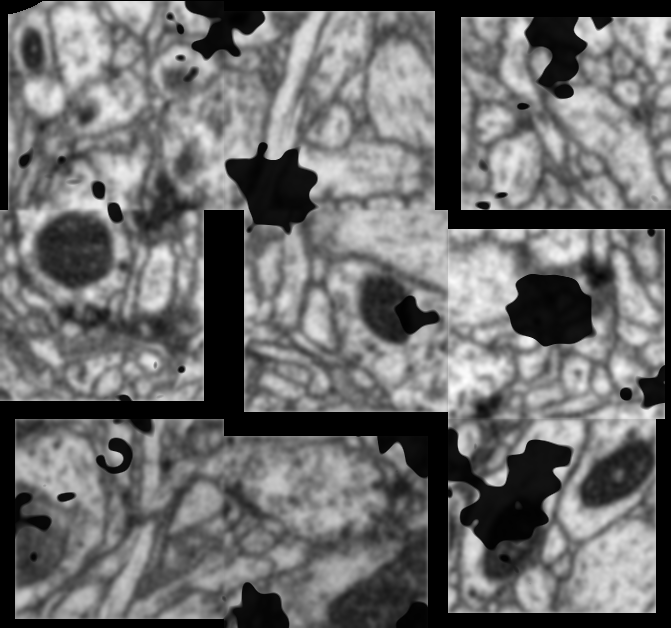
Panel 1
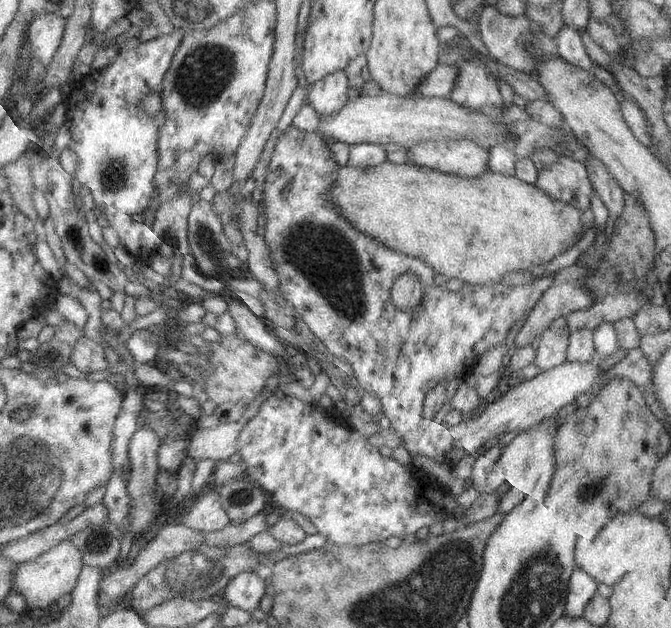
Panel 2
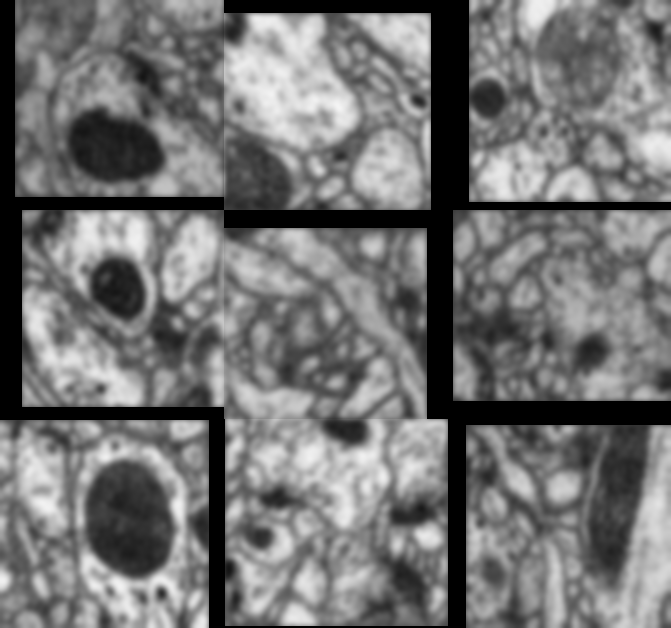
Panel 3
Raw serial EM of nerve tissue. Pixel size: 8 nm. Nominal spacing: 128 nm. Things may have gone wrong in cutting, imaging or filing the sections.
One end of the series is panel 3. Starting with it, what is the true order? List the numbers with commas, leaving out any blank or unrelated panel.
3, 2, 1

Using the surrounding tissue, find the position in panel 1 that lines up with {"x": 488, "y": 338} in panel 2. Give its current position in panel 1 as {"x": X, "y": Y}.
{"x": 508, "y": 379}

